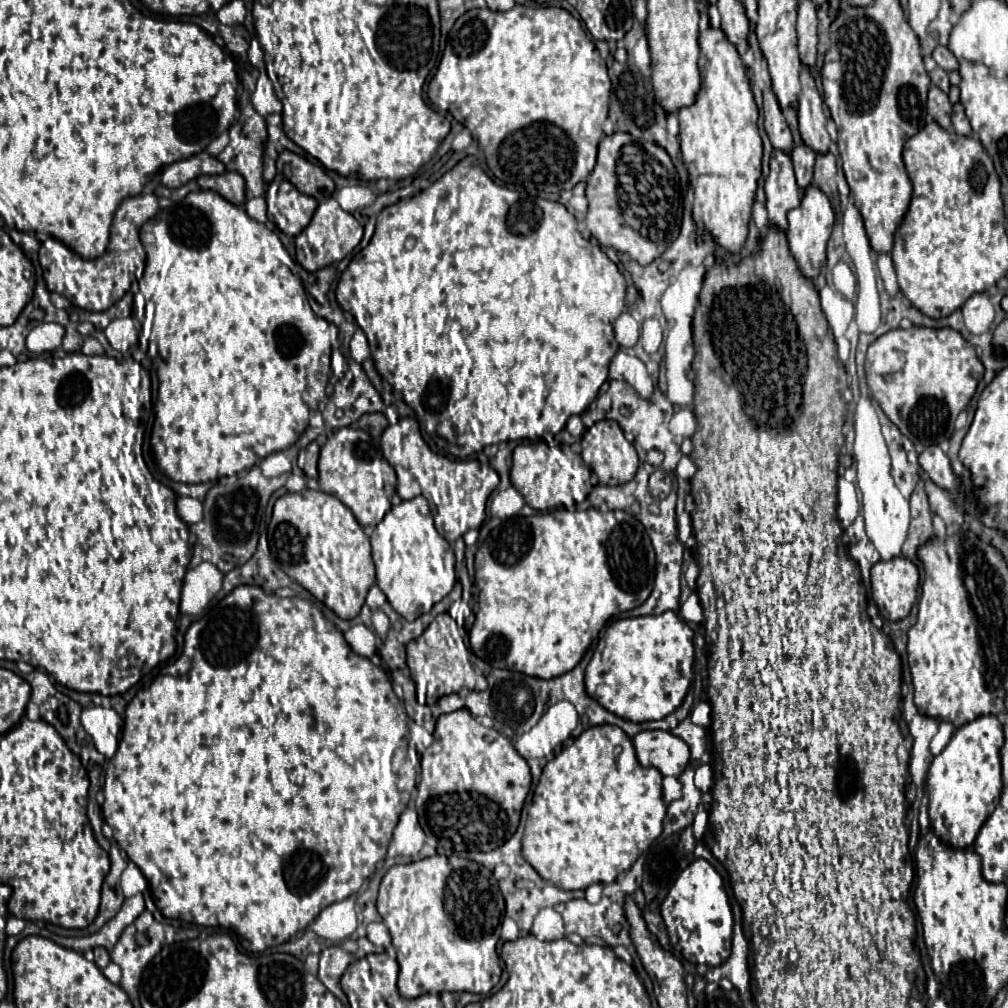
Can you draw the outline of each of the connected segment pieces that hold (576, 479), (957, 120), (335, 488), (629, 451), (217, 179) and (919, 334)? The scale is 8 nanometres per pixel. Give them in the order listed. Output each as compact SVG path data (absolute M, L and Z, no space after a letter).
M543 440L518 444L512 452L512 486L524 496L526 504L536 510L548 510L564 506L568 510L576 508L576 502L586 500L593 486L590 484L590 470L582 462L580 454L575 454L569 446L548 446Z
M956 102L954 108L952 108L952 126L954 126L954 130L956 130L958 134L962 134L962 136L968 136L968 134L972 132L972 128L970 128L970 124L968 124L968 118L966 118L966 114L964 114L964 106L962 106L960 102Z
M334 430L328 436L326 444L320 448L318 474L320 490L342 500L362 526L376 526L392 507L390 497L395 494L396 473L382 458L380 446L376 446L372 436L364 430Z
M600 420L582 436L582 446L590 446L590 470L596 472L600 484L618 486L630 482L638 468L638 454L624 438L618 422Z
M224 172L218 176L198 176L196 182L202 190L220 192L220 196L224 196L228 202L236 206L242 206L246 200L244 178L238 172Z
M894 328L878 336L866 354L870 396L916 448L940 444L954 432L956 416L976 392L984 366L974 346L952 328Z

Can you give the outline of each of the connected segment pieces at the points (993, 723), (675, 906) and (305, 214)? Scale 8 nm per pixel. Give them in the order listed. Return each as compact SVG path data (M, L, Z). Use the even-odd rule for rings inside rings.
M986 714L960 726L948 746L932 760L928 768L928 814L936 836L952 848L968 848L976 840L982 824L994 812L1002 792L1000 748L1004 730L996 716Z
M702 858L694 860L676 878L666 900L660 906L660 913L672 946L690 962L718 966L730 956L732 946L732 910L728 896L722 886L718 872Z
M282 180L274 200L268 200L270 220L288 236L298 236L310 222L318 202L298 192L288 180Z

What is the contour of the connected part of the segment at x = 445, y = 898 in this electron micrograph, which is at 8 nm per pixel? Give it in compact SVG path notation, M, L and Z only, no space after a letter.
M430 856L418 862L392 866L380 882L378 912L390 930L398 954L398 990L404 998L416 998L428 992L476 992L488 994L500 980L496 942L504 916L504 898L492 872L460 856Z

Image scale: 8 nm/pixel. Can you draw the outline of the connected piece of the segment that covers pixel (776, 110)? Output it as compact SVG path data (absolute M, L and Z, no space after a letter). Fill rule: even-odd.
M772 90L764 94L764 130L776 150L786 152L786 154L792 152L792 134L790 134L788 124L784 122L784 114Z

